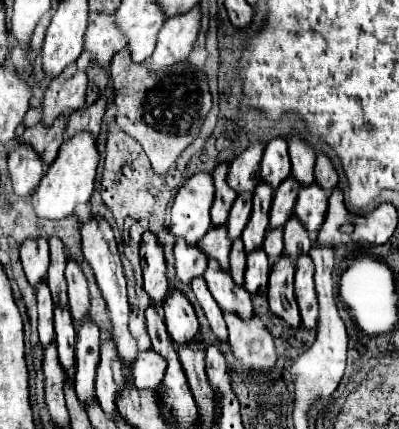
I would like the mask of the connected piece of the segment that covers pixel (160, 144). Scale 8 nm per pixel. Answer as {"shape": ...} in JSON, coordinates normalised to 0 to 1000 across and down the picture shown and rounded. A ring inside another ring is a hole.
{"shape":[[[313,114],[283,133],[273,189],[283,240],[293,245],[288,282],[298,301],[358,338],[393,408],[434,399],[449,361],[494,324],[509,273],[529,254],[529,217],[509,166],[484,166],[469,147],[449,147],[444,156],[424,156],[424,166],[404,166],[404,175],[373,175],[358,147],[328,147]]]}

